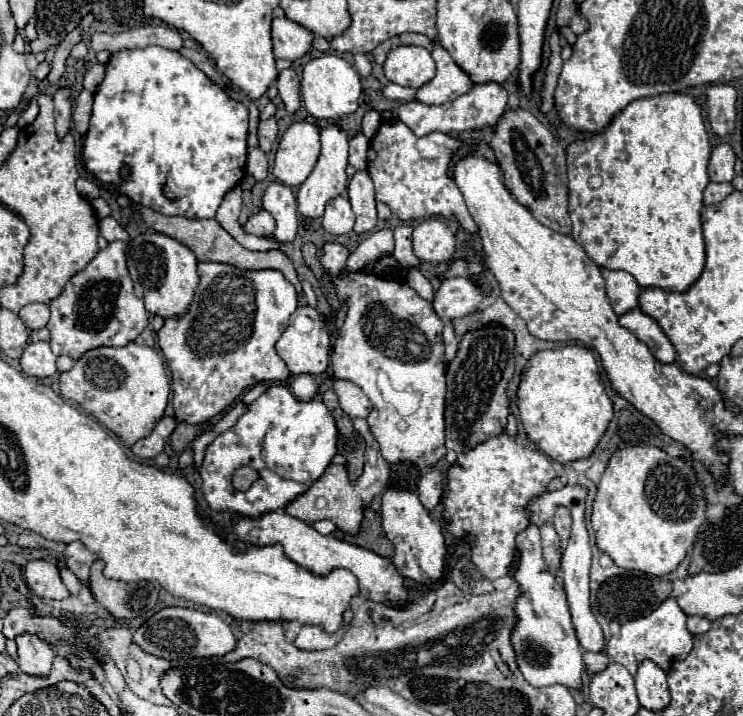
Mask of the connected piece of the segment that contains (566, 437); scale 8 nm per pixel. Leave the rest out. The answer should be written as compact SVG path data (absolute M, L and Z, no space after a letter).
M581 344L537 352L521 374L517 396L527 436L561 464L589 458L613 418L613 402L605 392L595 354Z

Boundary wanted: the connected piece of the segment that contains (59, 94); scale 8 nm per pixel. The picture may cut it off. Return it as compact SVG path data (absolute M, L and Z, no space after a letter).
M59 88L53 94L53 100L55 100L55 126L57 126L57 134L59 134L59 138L63 138L69 132L69 128L71 128L71 112L73 112L71 88Z

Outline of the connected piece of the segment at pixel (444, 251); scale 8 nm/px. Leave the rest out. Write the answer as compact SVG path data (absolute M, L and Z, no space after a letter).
M429 218L419 222L413 230L412 246L421 260L443 264L455 254L455 236L441 218Z

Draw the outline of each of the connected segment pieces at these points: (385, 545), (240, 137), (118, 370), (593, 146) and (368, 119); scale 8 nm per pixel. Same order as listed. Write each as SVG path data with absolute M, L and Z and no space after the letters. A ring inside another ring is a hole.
M367 508L365 510L365 518L361 522L361 528L357 534L343 534L343 532L335 532L337 538L341 540L347 540L351 544L357 544L361 548L367 548L367 550L373 550L375 554L383 556L383 558L391 558L393 556L393 544L387 540L387 536L383 534L381 530L381 514Z
M147 46L143 50L123 50L123 52L117 52L111 56L111 60L107 62L107 72L105 72L105 80L101 82L101 86L97 88L95 92L95 100L93 100L93 114L91 114L91 126L85 134L85 146L83 146L83 162L87 166L87 170L103 184L121 184L121 190L137 204L141 206L147 206L147 208L153 208L165 216L185 216L185 218L195 218L195 220L201 220L201 218L213 218L223 196L239 184L239 180L243 178L245 174L245 162L247 162L247 118L249 118L249 112L247 108L241 104L241 102L235 102L233 98L229 98L217 84L213 84L191 60L183 58L179 52L175 50L167 50L167 48L161 48L161 46ZM127 164L129 166L129 176L125 180L121 180L119 176L119 170L121 166ZM175 174L175 182L179 186L187 186L191 192L179 200L167 200L163 196L163 184L167 180L167 176L173 176Z
M135 342L123 348L93 348L85 352L71 370L59 374L61 394L79 404L87 414L107 426L125 446L147 438L155 424L163 418L169 378L161 354L155 348Z
M669 92L633 100L613 118L605 132L573 142L567 150L573 240L583 246L595 264L609 270L629 272L643 288L657 286L673 292L687 290L705 266L701 208L703 190L709 184L709 156L711 144L701 116L701 106L693 96Z
M367 110L363 116L363 134L371 140L381 124L381 114L377 110Z

